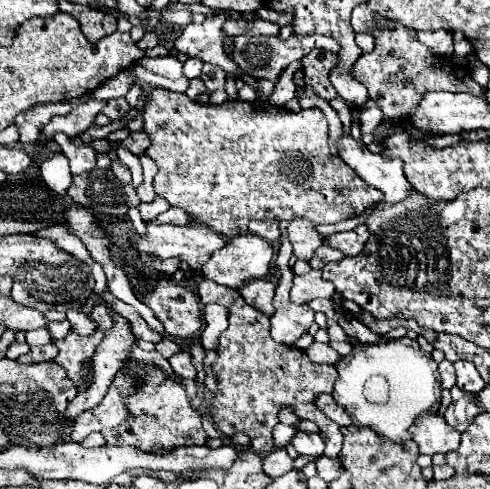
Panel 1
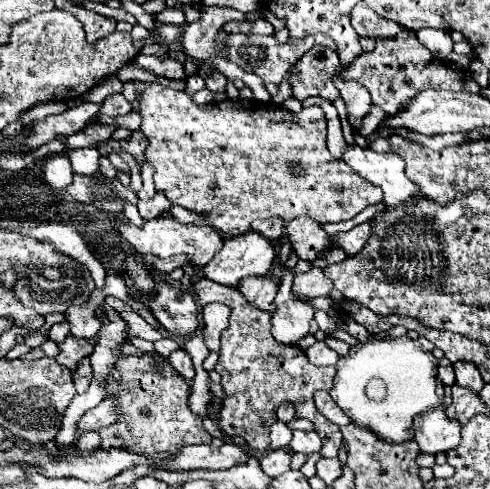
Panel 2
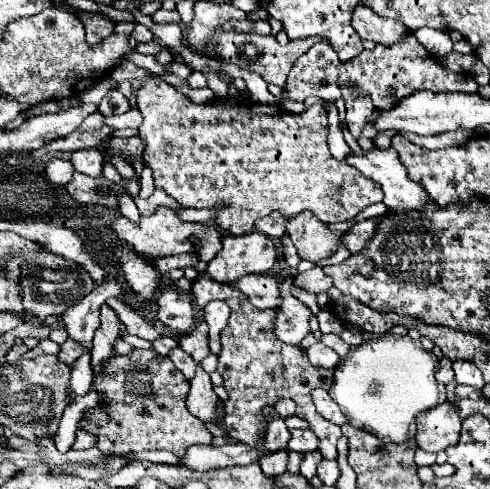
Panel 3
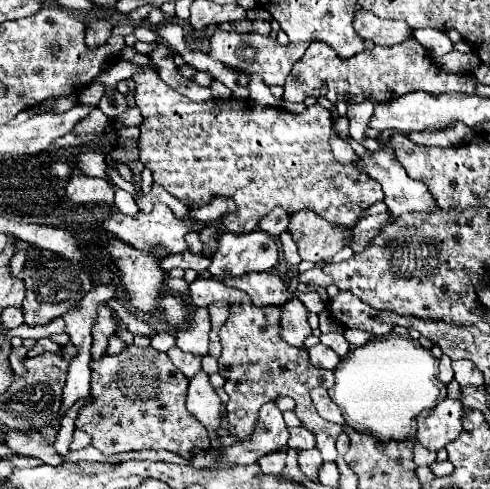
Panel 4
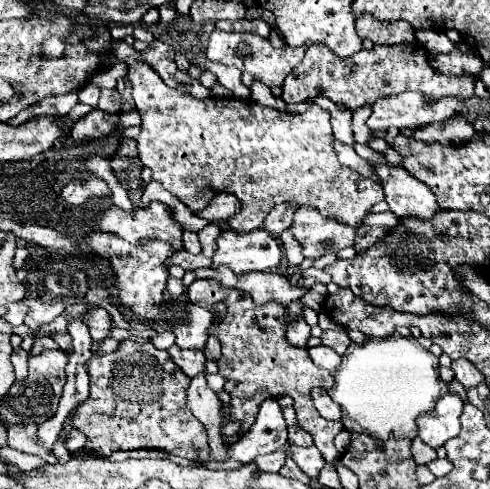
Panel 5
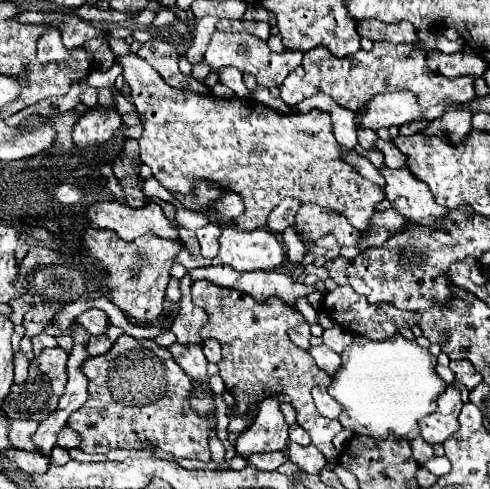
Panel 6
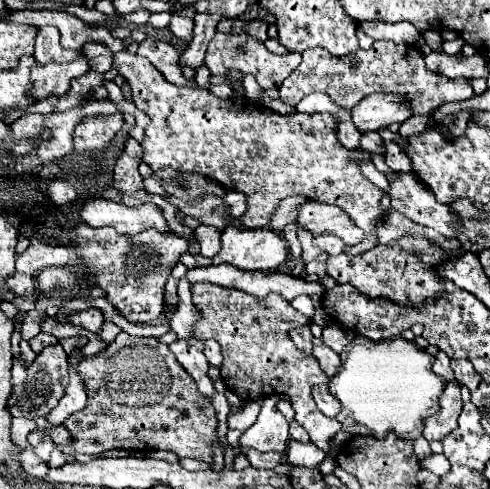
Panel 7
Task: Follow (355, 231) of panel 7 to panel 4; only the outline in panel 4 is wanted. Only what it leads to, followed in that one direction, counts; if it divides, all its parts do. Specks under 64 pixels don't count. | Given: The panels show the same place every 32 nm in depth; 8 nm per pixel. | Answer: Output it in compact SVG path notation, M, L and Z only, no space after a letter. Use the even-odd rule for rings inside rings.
M310 210L296 212L290 218L288 232L292 234L292 240L296 238L294 242L302 260L310 260L314 264L332 258L340 248L348 246L348 240L352 238L350 228L338 228Z

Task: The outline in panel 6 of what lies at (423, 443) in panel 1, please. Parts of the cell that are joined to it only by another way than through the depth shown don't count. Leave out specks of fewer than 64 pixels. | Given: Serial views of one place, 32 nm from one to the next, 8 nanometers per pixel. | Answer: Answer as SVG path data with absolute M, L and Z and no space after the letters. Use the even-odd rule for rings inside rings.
M448 386L448 390L438 400L438 410L432 416L424 416L424 420L420 420L420 436L428 444L442 444L460 428L458 424L460 410L462 410L460 392Z

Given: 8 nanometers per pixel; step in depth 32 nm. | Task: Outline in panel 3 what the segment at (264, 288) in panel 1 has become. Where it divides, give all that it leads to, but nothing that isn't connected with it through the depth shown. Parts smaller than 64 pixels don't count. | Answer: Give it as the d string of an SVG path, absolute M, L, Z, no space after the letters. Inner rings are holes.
M248 274L232 286L236 286L244 296L248 296L248 300L252 300L252 304L260 310L278 308L278 304L280 304L280 300L278 300L280 284L276 282L276 278L272 278L268 274L260 274L260 276Z

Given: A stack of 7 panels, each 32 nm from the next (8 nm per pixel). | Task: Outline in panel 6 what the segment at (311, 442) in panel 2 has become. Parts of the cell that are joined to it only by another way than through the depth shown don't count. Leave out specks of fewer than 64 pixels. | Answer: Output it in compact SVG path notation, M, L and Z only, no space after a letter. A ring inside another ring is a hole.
M298 424L290 426L290 440L296 442L296 444L300 444L300 446L308 446L312 442L310 436L308 436L308 432L302 426L298 426Z

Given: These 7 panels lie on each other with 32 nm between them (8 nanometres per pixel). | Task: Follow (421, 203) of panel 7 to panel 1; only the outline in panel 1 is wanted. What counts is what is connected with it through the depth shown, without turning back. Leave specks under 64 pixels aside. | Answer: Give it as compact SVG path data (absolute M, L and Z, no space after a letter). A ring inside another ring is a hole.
M342 134L336 148L340 158L350 168L354 168L362 180L384 192L384 202L396 204L412 192L412 186L402 172L402 160L388 160L380 154L372 154L364 144L356 142L350 134Z

